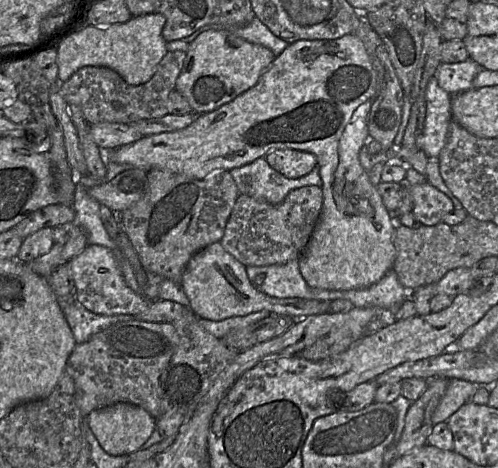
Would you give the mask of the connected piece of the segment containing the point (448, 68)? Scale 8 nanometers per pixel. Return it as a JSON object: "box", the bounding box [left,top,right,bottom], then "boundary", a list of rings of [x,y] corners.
{"box":[434,58,482,96],"boundary":[[[468,58],[459,63],[440,63],[434,77],[439,86],[453,96],[472,89],[473,79],[482,70],[482,66]]]}

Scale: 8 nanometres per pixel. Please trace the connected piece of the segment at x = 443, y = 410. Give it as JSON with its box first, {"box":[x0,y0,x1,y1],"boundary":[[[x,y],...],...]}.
{"box":[432,378,479,425],"boundary":[[[451,378],[448,380],[446,392],[432,416],[433,425],[446,422],[463,404],[471,401],[479,384]]]}

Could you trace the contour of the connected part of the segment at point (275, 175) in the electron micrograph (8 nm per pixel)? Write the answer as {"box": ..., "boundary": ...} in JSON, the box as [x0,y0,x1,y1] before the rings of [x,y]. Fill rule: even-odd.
{"box":[230,157,322,205],"boundary":[[[265,157],[230,171],[239,194],[265,201],[272,205],[280,204],[288,193],[303,186],[320,186],[322,179],[318,164],[303,177],[290,179],[274,170]]]}

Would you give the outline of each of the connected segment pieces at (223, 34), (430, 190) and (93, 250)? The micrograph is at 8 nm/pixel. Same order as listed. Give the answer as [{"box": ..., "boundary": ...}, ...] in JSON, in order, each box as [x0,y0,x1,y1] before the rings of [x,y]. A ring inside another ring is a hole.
[{"box":[175,30,275,114],"boundary":[[[207,30],[189,44],[175,90],[188,101],[192,112],[205,114],[254,87],[275,58],[267,47],[249,42],[231,30]]]},{"box":[410,182,455,226],"boundary":[[[428,182],[410,186],[410,193],[413,200],[412,212],[425,226],[437,225],[446,214],[455,209],[452,200]]]},{"box":[69,245,155,315],"boundary":[[[100,245],[87,246],[69,261],[75,284],[76,301],[89,311],[100,315],[137,315],[146,311],[155,300],[134,292],[125,282],[113,251]]]}]

